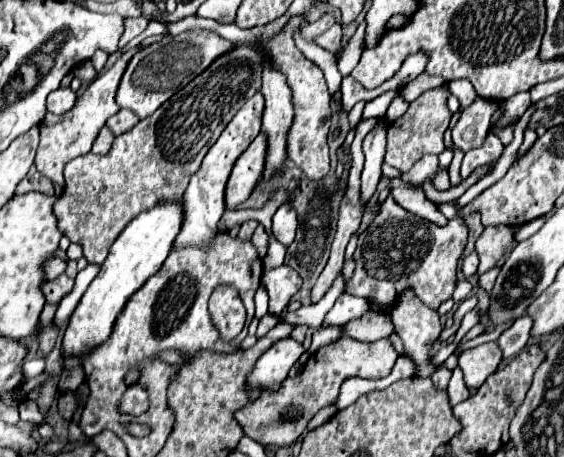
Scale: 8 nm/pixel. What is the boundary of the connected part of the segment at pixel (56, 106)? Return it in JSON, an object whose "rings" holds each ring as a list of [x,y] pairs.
{"rings":[[[62,86],[48,96],[48,112],[52,114],[64,114],[74,104],[76,104],[76,94],[68,86]]]}

